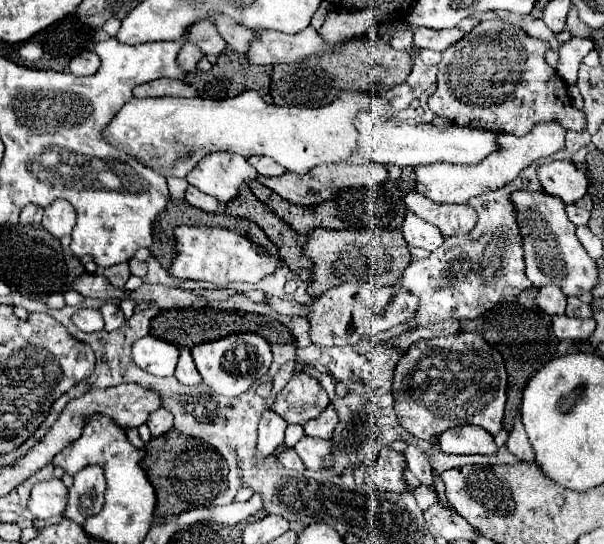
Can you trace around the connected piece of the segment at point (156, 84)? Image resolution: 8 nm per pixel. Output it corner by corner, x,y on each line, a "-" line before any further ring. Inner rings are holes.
160,78
146,84
138,84
134,88
136,98
150,98
150,96
196,96
196,90
192,86
186,86
182,80
174,78

